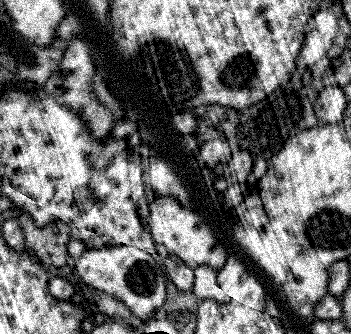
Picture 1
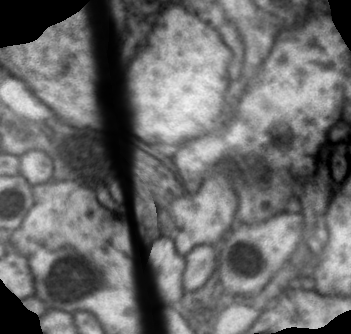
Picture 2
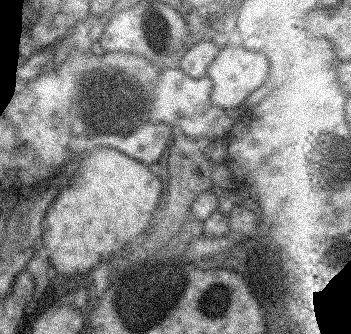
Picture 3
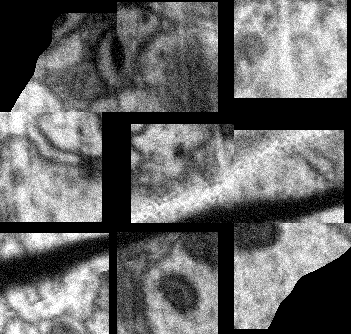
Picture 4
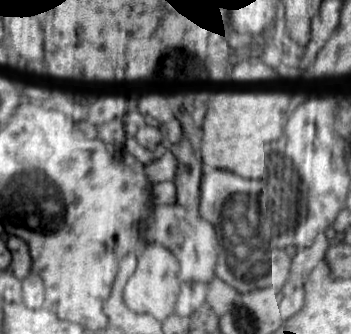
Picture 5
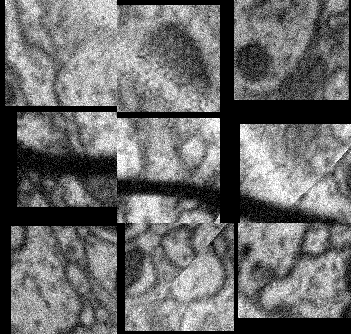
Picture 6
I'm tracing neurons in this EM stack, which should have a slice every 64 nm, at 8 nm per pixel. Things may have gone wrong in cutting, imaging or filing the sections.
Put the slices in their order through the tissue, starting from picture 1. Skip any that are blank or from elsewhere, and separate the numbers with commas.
1, 2, 4, 3, 6, 5

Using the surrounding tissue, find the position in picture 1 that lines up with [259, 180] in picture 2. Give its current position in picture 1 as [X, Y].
[126, 227]

